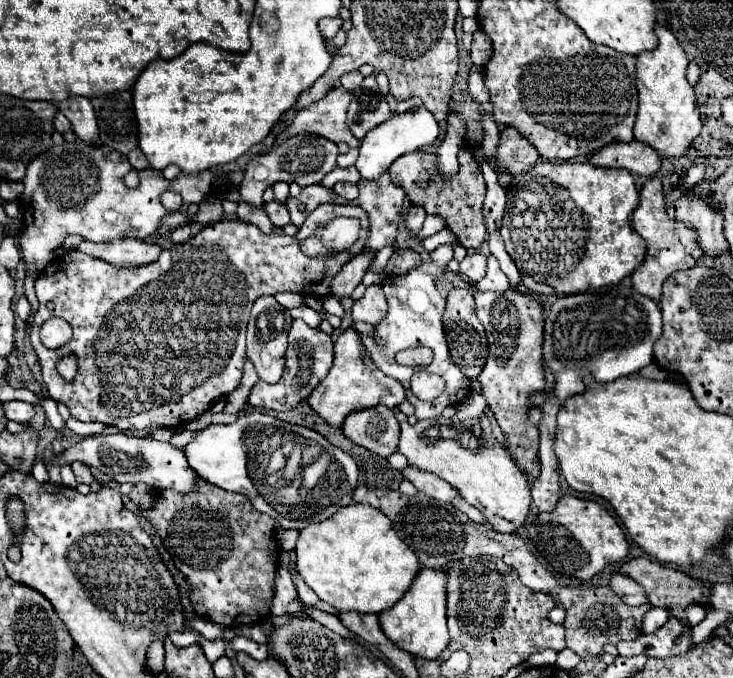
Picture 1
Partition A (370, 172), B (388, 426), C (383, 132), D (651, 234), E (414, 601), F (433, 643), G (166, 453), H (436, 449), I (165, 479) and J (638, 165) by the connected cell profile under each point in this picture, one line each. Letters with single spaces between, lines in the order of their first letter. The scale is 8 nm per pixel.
A C
B
D
E F
G I
H
J

